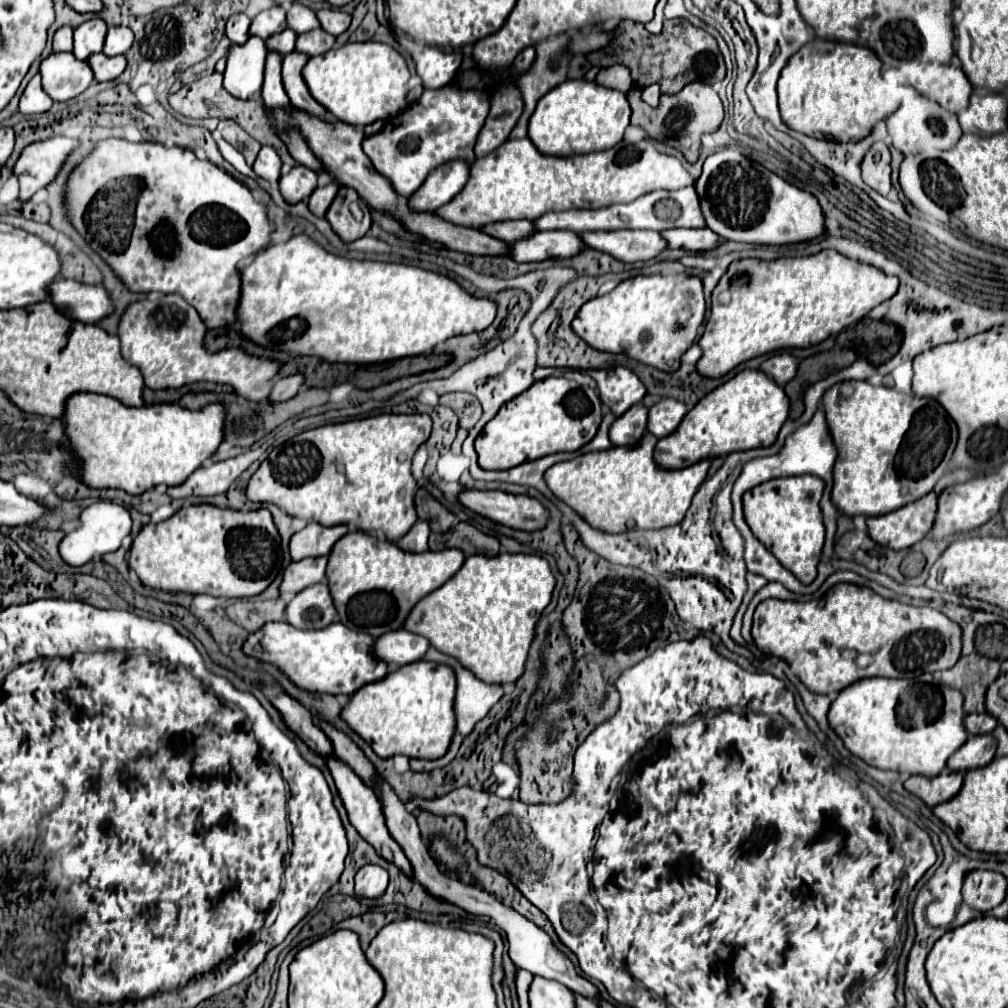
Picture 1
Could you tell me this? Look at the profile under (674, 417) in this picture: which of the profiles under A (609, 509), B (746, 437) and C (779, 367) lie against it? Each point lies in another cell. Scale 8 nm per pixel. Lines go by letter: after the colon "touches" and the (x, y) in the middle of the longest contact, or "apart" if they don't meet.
A: touches (653, 434)
B: touches (676, 428)
C: apart

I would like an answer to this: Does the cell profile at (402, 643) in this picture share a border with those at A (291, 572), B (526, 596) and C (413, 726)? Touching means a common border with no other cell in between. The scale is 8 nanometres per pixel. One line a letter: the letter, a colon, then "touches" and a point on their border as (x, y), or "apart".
A: apart
B: touches (419, 634)
C: touches (406, 664)

